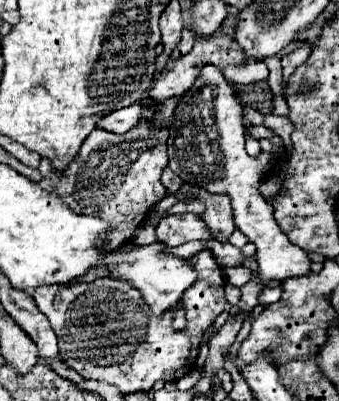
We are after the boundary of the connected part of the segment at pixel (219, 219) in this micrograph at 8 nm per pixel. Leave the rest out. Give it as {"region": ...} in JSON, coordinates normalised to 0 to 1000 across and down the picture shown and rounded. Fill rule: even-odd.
{"region":[[[540,459],[528,469],[522,494],[528,499],[546,499],[546,489],[540,489],[546,479],[581,479],[587,484],[581,494],[611,514],[605,519],[605,534],[593,539],[593,549],[622,569],[634,599],[670,603],[676,584],[693,574],[676,494],[664,494],[664,484],[605,484],[599,474],[581,474],[575,464],[558,464],[558,459]]]}

